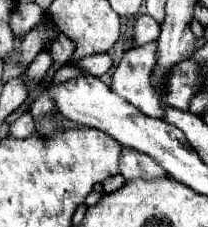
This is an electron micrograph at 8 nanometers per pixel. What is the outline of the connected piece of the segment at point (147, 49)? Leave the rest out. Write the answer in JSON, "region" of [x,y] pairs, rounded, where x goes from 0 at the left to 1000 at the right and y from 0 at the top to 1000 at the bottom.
{"region":[[[755,176],[601,229],[572,291],[553,300],[524,388],[702,511],[784,520],[793,476],[726,370],[726,308],[745,291],[755,291]]]}

